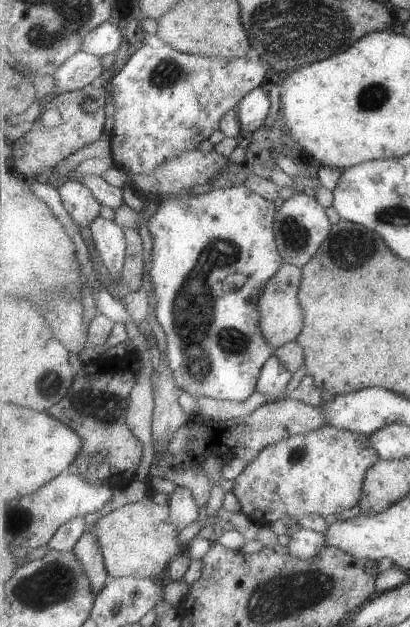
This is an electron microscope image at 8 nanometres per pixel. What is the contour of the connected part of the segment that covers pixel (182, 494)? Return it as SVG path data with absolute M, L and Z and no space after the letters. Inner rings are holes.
M178 484L177 490L169 496L171 522L181 530L199 518L199 504L188 485Z

